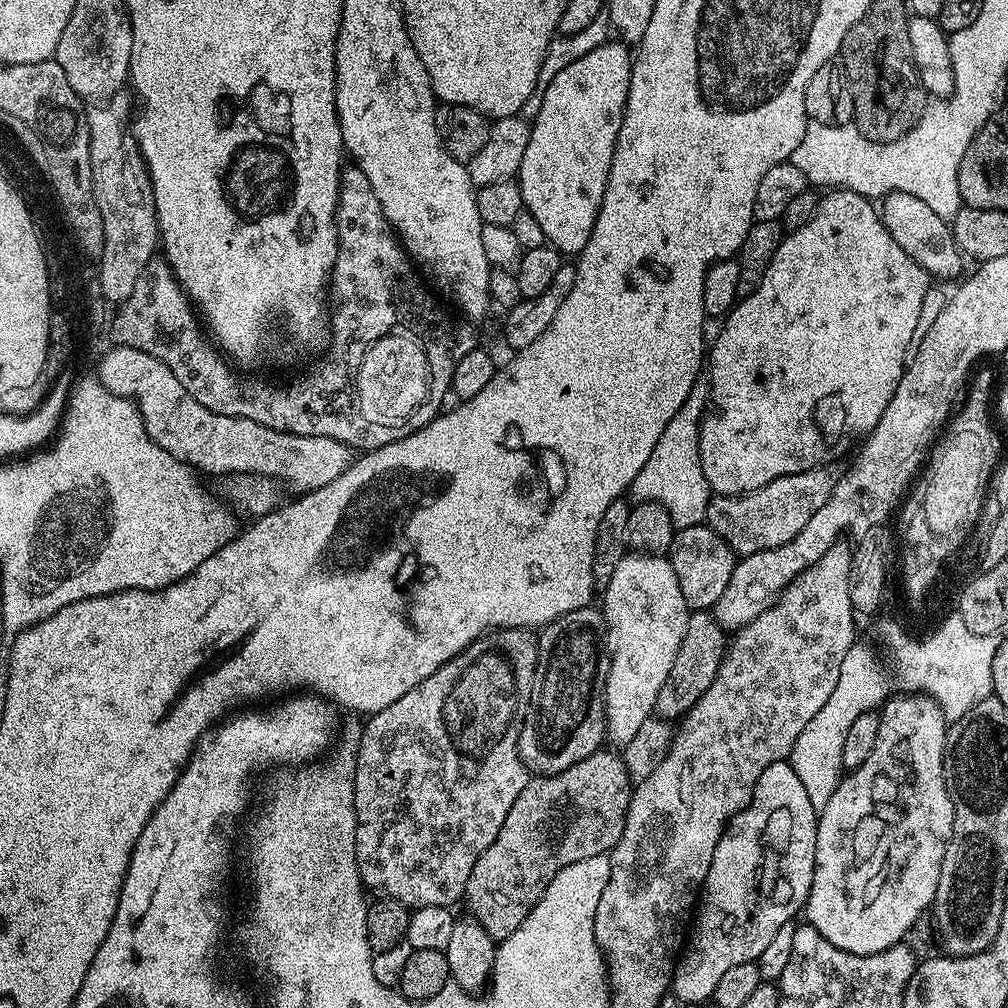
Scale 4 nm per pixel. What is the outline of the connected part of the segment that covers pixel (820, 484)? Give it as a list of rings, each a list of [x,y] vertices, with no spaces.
[[[821,466],[774,478],[774,482],[758,490],[742,492],[738,496],[713,495],[706,506],[705,521],[740,558],[762,550],[774,550],[774,546],[786,546],[786,542],[795,538],[806,522],[826,506],[830,494],[839,484],[842,472],[832,467],[836,466]]]

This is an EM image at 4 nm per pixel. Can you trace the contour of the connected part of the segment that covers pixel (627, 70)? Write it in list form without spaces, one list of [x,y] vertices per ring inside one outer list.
[[[609,42],[590,50],[590,54],[582,54],[578,62],[570,62],[570,66],[546,86],[542,110],[538,110],[536,119],[531,121],[530,142],[526,142],[526,154],[522,154],[518,173],[524,211],[534,214],[545,241],[561,254],[579,254],[594,230],[610,178],[618,130],[622,126],[633,59],[633,53],[620,42]]]

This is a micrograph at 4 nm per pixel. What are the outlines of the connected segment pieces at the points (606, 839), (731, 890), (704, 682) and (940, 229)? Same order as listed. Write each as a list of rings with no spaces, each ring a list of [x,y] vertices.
[[[598,750],[582,758],[582,762],[574,762],[570,770],[562,770],[553,776],[533,775],[522,794],[514,798],[514,806],[510,806],[510,814],[506,814],[506,822],[502,822],[498,838],[494,838],[478,862],[474,862],[470,882],[466,882],[464,900],[468,904],[467,911],[495,942],[510,938],[510,934],[514,934],[514,930],[526,922],[530,910],[534,910],[558,870],[574,862],[582,862],[582,858],[611,853],[618,838],[622,838],[634,785],[624,765],[623,755],[616,753],[615,756],[612,752],[604,751]]]
[[[779,760],[762,770],[762,778],[758,778],[752,791],[751,802],[728,821],[722,838],[718,838],[718,846],[714,846],[714,862],[710,862],[710,870],[698,896],[694,927],[676,971],[672,973],[670,992],[681,1005],[711,1001],[714,986],[718,986],[732,967],[742,966],[742,962],[759,961],[762,950],[766,950],[774,934],[778,934],[782,926],[793,923],[799,912],[801,915],[814,882],[817,819],[818,809],[810,802],[806,786],[802,786],[788,760]]]
[[[696,610],[689,615],[686,634],[682,634],[682,646],[678,646],[678,658],[674,658],[674,666],[670,666],[670,674],[662,690],[658,690],[655,715],[659,719],[676,722],[688,715],[698,698],[710,690],[710,682],[714,682],[718,666],[722,666],[729,643],[726,629],[712,617],[711,611]]]
[[[905,192],[888,193],[882,200],[882,219],[886,230],[890,230],[890,238],[894,238],[894,242],[898,242],[898,246],[902,246],[929,277],[955,281],[961,275],[960,267],[966,260],[954,242],[949,221],[938,218],[922,198],[914,198],[914,194]]]

